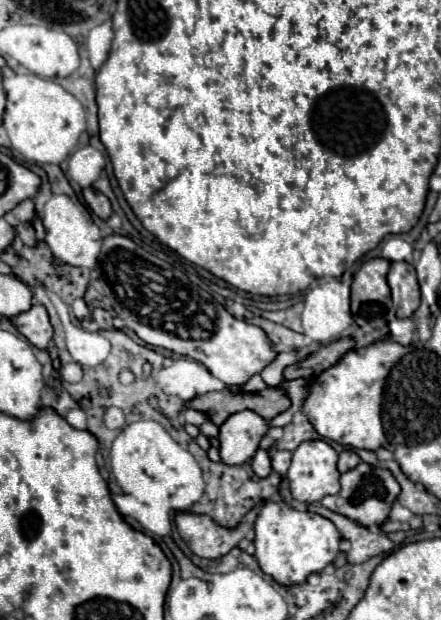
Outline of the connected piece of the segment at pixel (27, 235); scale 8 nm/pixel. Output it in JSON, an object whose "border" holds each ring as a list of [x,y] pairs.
{"border":[[[18,224],[16,226],[16,234],[20,236],[20,240],[26,244],[26,246],[36,246],[36,232],[32,228],[32,224]]]}

